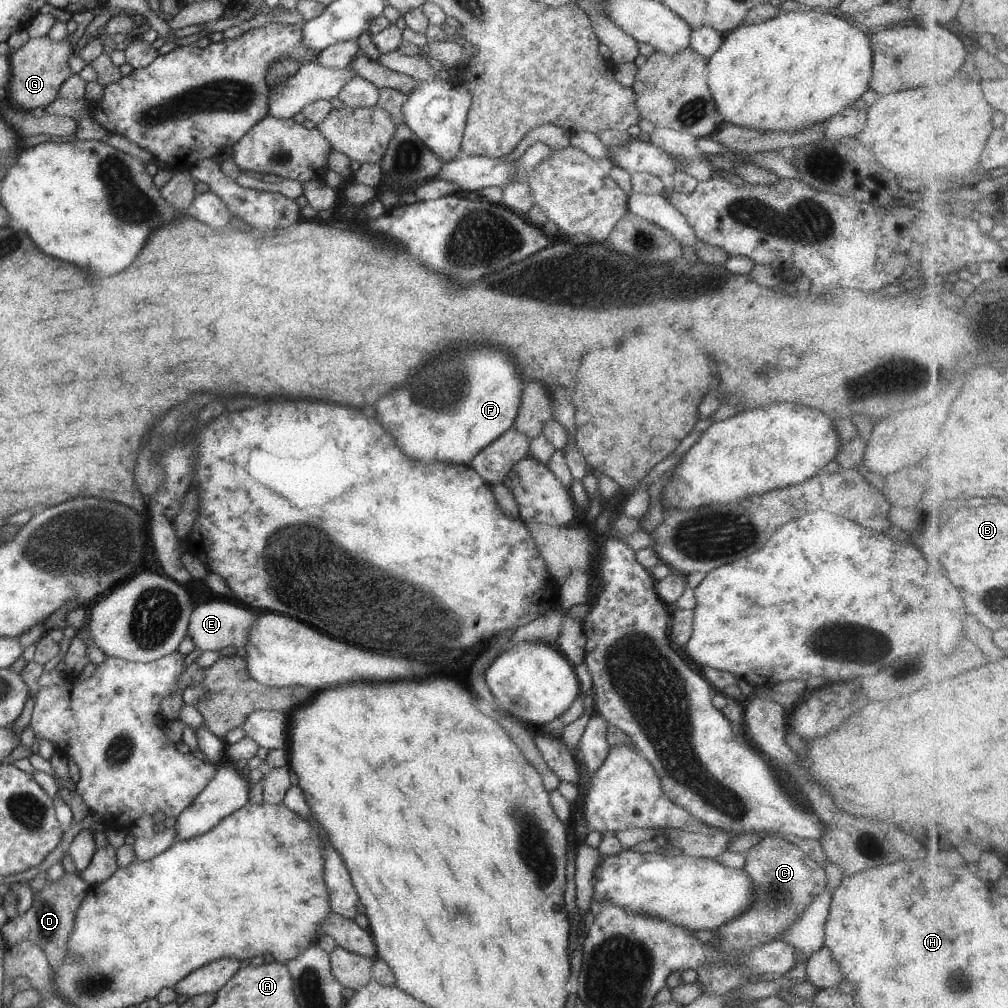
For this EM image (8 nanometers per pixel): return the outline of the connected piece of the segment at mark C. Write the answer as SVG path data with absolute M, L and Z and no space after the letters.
M769 834L763 835L762 840L748 850L744 872L752 878L752 906L744 910L744 914L716 928L716 937L710 946L714 944L714 948L724 952L752 950L756 946L778 941L778 936L797 922L806 906L824 892L828 882L822 864L810 859L795 844Z

